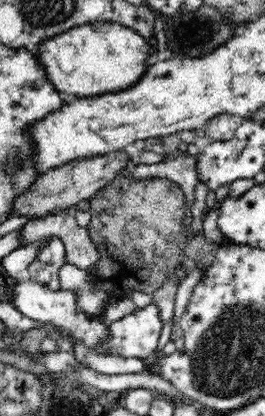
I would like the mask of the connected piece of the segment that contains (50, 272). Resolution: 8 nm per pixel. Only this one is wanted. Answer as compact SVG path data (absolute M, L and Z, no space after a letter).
M57 236L49 237L47 247L44 245L28 265L28 274L32 281L58 291L60 290L58 271L65 262L68 260L64 243Z

